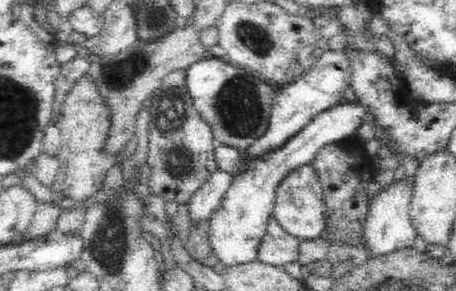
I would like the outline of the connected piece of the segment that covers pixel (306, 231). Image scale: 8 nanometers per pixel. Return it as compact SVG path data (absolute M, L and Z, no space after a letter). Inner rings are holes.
M308 163L286 175L275 191L272 217L284 228L284 231L300 240L316 239L325 230L327 209L320 183L318 172Z

